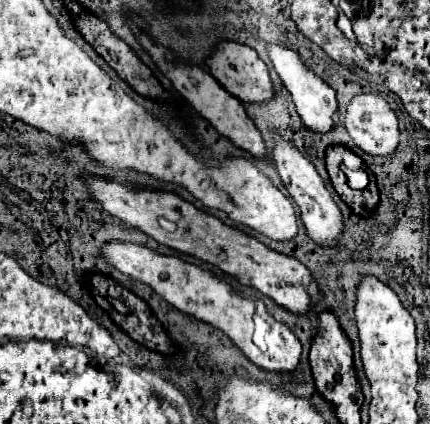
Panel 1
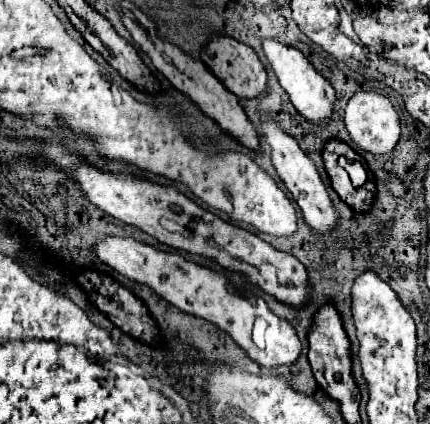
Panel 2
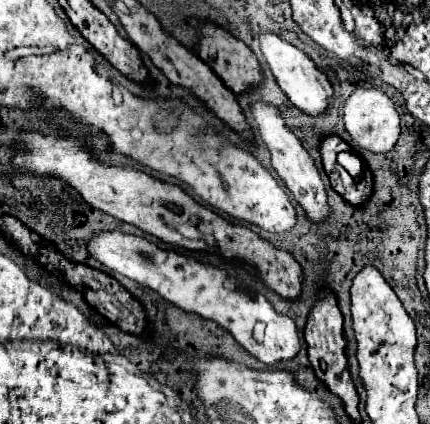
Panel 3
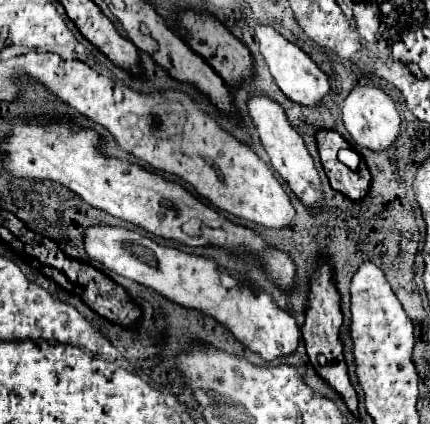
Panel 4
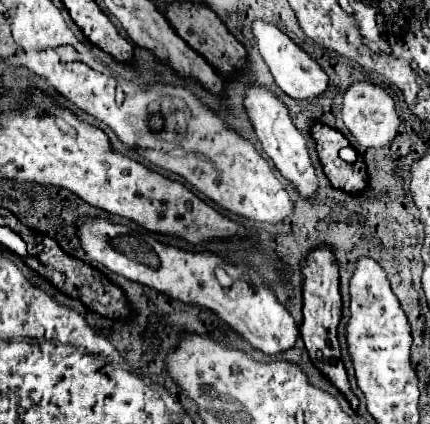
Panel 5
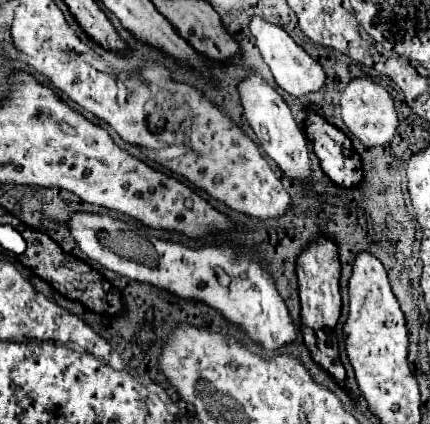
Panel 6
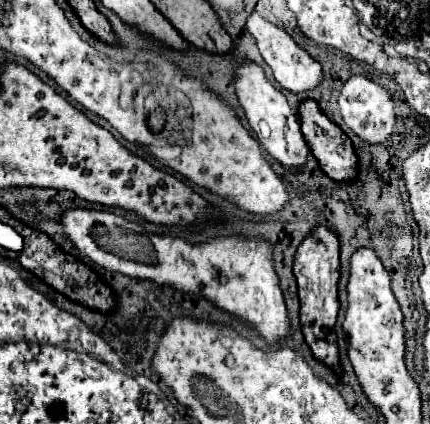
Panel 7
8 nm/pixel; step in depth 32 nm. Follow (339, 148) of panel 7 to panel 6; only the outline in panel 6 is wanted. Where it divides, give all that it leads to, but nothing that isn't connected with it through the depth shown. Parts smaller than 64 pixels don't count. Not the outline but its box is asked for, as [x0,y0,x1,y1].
[306,116,364,188]

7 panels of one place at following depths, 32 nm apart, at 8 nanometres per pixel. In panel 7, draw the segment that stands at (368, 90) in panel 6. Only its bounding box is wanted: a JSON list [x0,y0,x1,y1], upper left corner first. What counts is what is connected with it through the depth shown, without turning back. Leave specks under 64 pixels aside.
[338,76,396,144]

